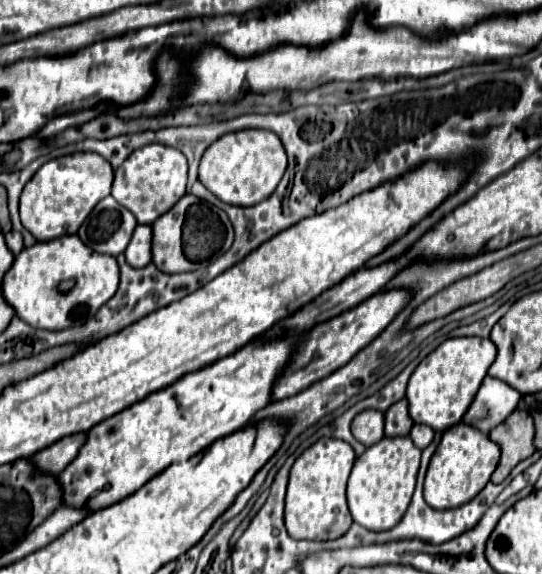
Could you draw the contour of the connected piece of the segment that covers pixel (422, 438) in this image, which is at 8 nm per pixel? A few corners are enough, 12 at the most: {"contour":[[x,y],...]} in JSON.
{"contour":[[415,425],[409,433],[419,449],[433,441],[433,429]]}

